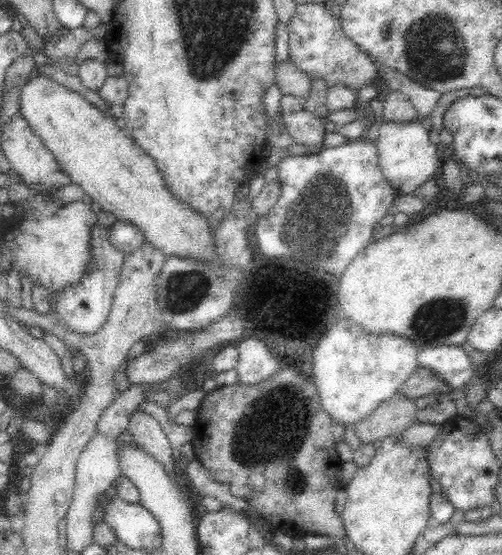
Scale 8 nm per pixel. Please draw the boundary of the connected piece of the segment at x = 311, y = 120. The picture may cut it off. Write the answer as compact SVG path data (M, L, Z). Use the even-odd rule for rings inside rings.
M305 109L283 113L287 131L294 139L294 143L305 145L310 153L319 153L323 149L323 136L328 131L322 125L321 118Z

